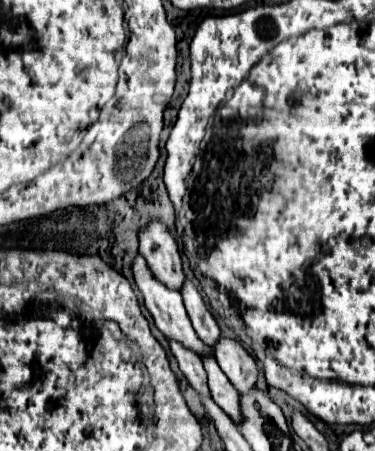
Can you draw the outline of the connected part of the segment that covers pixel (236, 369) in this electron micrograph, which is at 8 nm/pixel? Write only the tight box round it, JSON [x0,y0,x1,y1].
[214,336,258,394]

